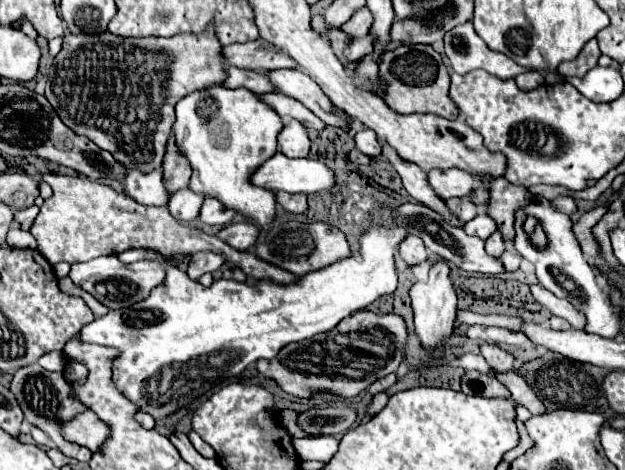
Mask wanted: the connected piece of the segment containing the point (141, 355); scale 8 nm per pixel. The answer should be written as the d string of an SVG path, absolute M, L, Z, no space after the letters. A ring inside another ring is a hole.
M371 225L361 237L361 251L357 259L349 257L337 261L335 265L329 265L327 269L307 273L299 283L293 285L275 285L271 281L257 281L257 285L247 285L239 281L219 279L211 287L203 287L199 281L191 281L179 267L167 263L167 283L155 287L145 301L133 303L119 311L109 311L107 315L83 325L79 331L79 341L115 347L119 351L119 355L113 359L115 387L131 403L135 403L139 411L145 411L155 421L159 421L173 415L177 409L187 407L191 401L205 395L221 381L241 375L241 371L249 363L275 357L287 343L301 341L317 333L327 333L347 315L365 309L381 295L393 293L397 287L395 249L399 241L403 241L403 237L407 237L407 231L403 227Z

